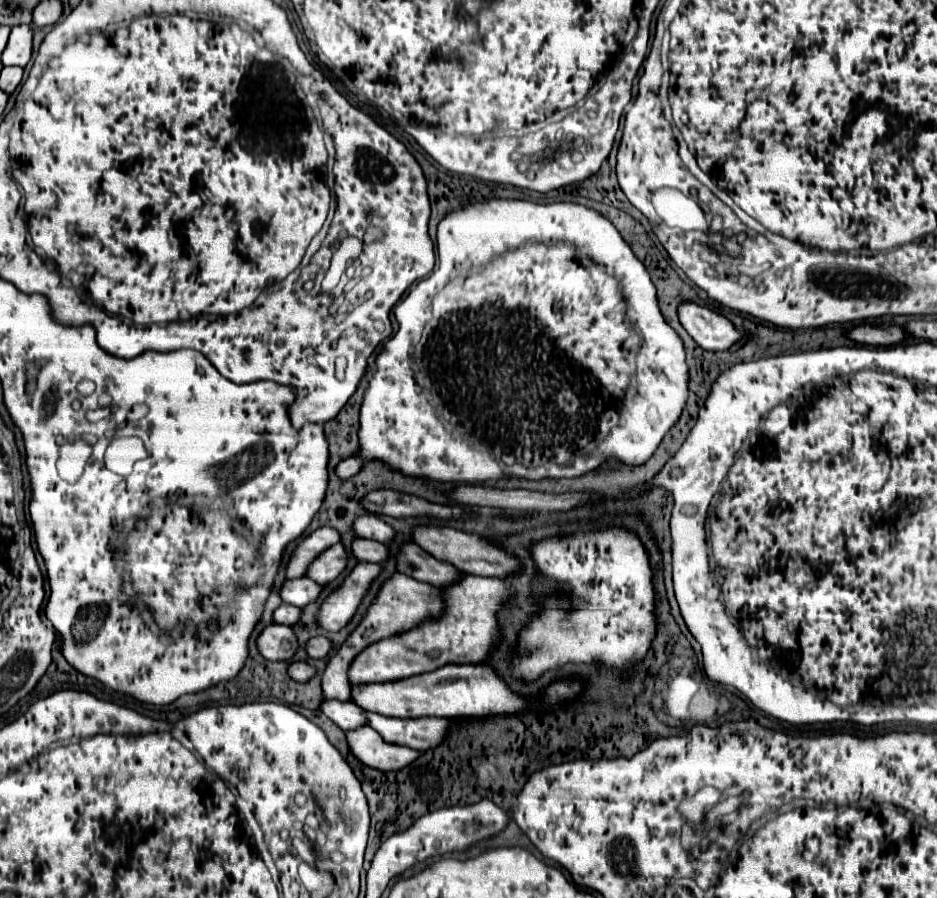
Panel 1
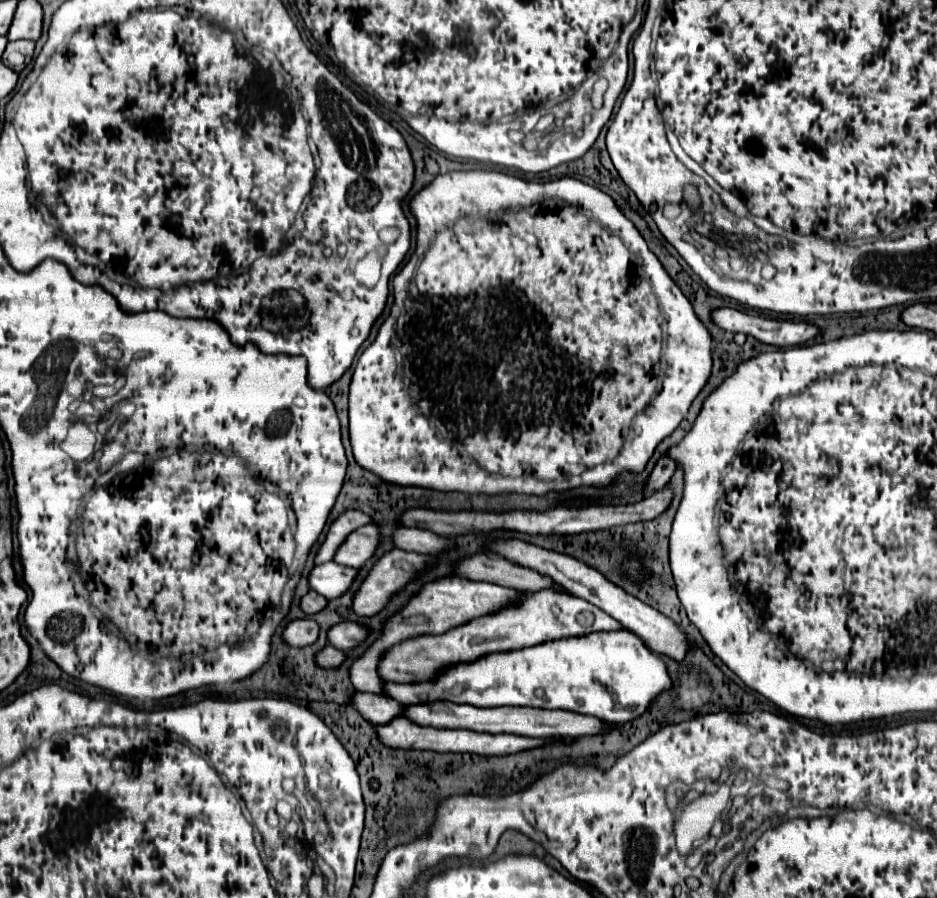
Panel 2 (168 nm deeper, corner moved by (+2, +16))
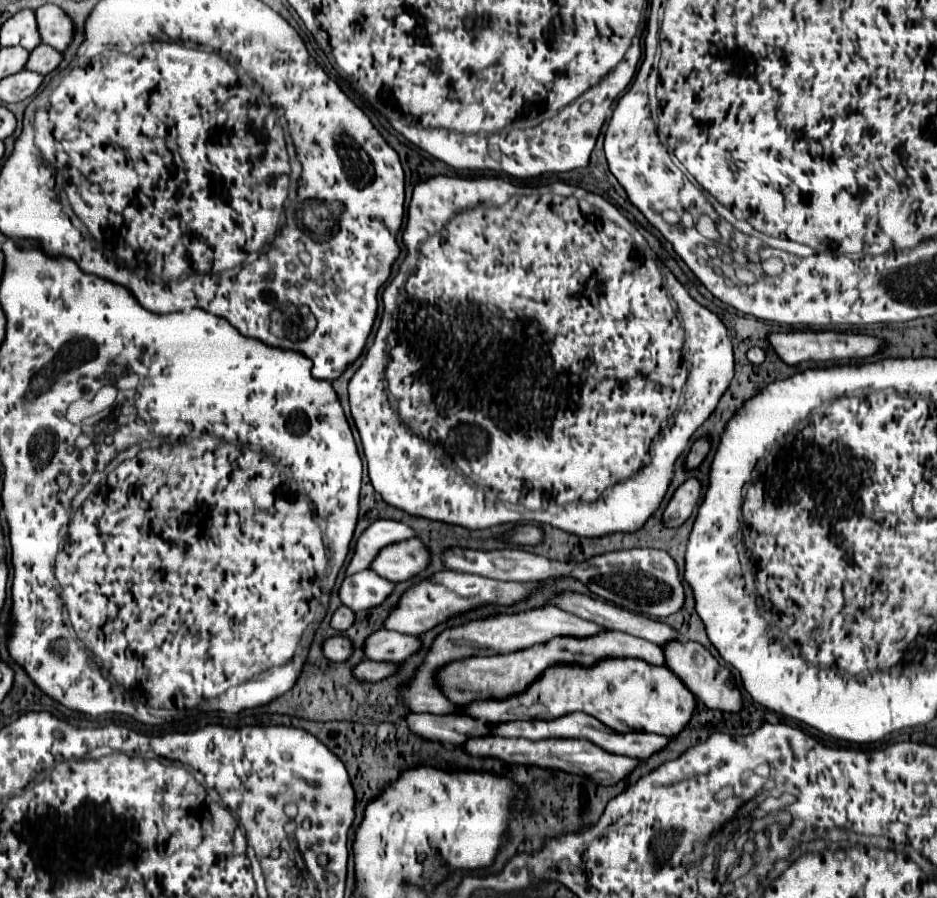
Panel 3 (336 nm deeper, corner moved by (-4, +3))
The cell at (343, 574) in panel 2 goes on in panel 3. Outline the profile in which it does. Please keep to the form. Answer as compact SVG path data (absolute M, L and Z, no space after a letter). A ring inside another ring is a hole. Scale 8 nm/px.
M362 571L344 579L340 599L352 611L372 609L382 605L394 591L396 583L380 577L376 571Z

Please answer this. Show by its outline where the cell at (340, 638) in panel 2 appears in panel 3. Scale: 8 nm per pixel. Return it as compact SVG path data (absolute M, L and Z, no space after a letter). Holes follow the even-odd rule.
M380 629L368 637L364 653L368 659L374 661L406 661L422 647L422 639L416 635L396 633L388 629Z

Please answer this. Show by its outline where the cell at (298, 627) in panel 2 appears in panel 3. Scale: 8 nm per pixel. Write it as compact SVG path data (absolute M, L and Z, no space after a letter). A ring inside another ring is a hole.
M332 637L324 643L324 655L332 661L348 661L352 657L352 641L348 637Z

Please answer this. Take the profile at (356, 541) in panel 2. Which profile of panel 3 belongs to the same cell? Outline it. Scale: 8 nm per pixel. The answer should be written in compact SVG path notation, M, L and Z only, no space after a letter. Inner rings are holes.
M420 539L402 541L398 545L388 545L384 549L372 569L390 581L408 581L420 575L430 565L430 551Z

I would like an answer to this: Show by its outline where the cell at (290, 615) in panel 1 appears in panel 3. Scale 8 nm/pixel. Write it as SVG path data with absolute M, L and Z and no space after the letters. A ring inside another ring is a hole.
M340 607L334 615L332 615L332 627L334 629L338 629L338 631L346 631L346 629L350 629L352 627L352 623L354 623L354 613L348 609L348 607Z

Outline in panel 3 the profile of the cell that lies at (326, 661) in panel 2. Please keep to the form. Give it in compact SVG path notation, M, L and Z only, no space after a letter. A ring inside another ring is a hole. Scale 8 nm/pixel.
M362 661L358 667L354 667L354 675L358 681L382 681L398 671L398 663L392 661Z

